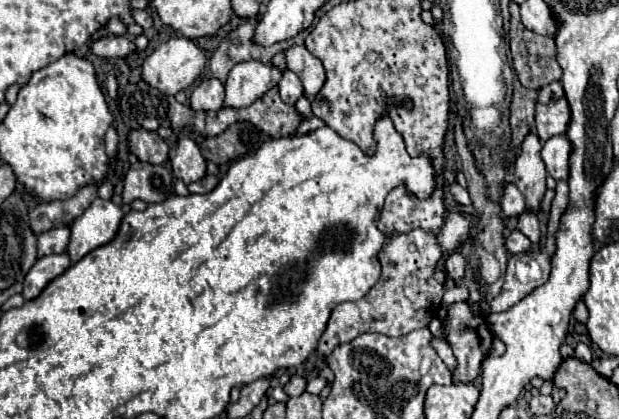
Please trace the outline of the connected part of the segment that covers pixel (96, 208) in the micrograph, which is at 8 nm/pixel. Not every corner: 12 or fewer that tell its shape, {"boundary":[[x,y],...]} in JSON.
{"boundary":[[95,198],[71,224],[67,252],[79,262],[117,234],[123,210]]}

